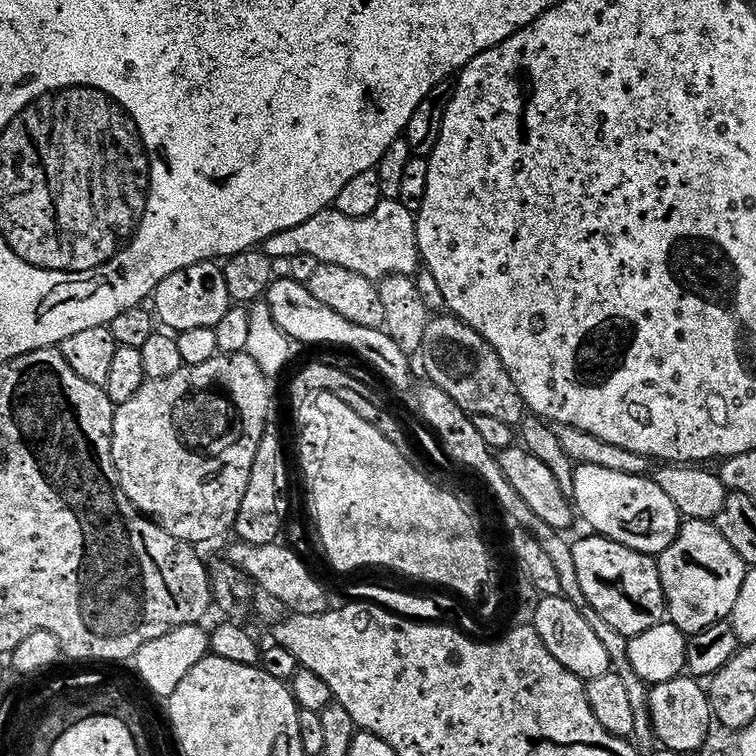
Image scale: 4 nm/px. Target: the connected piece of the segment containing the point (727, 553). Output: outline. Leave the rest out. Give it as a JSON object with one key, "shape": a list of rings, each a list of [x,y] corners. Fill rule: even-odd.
{"shape":[[[688,520],[680,529],[680,537],[658,558],[667,619],[685,634],[704,632],[723,620],[725,623],[734,602],[738,602],[742,582],[746,582],[750,565],[716,526],[706,520]]]}

